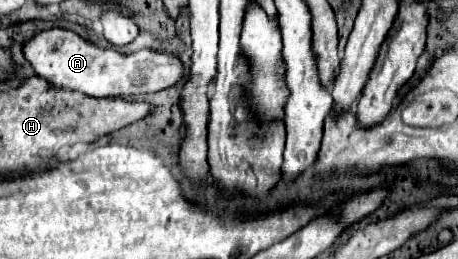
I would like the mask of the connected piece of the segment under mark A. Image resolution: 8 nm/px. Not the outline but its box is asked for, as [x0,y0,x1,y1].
[23,29,183,97]

